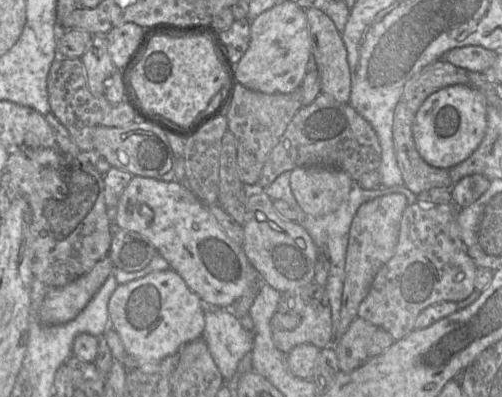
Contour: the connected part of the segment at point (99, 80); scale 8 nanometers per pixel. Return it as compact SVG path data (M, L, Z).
M93 35L91 47L80 59L84 64L91 93L95 97L105 97L108 80L118 70L109 54L106 35Z

